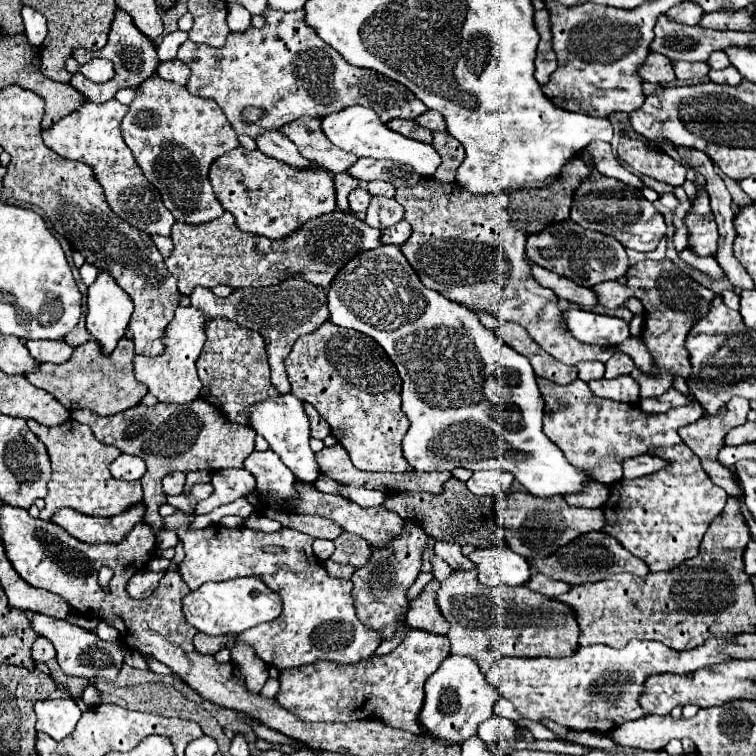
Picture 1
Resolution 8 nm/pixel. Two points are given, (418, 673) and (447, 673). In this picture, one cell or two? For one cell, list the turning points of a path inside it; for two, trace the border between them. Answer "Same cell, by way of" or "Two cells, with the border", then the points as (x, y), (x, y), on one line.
Two cells, with the border (422, 735), (421, 728), (417, 726), (417, 714), (420, 713), (424, 702), (426, 681), (430, 675), (433, 675), (438, 670), (442, 661), (451, 654)

